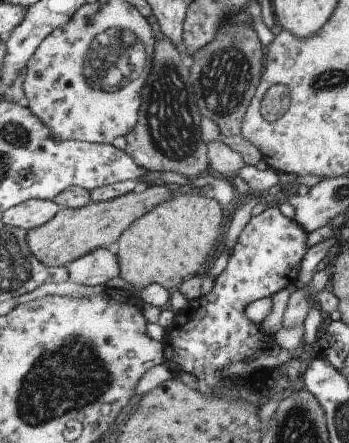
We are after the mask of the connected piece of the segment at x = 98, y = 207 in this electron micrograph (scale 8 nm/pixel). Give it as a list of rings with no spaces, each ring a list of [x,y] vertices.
[[[160,183],[146,184],[129,193],[119,197],[100,202],[90,202],[82,208],[60,208],[60,211],[47,224],[40,225],[36,229],[29,231],[26,236],[26,242],[29,243],[30,253],[34,255],[44,266],[62,267],[71,264],[74,260],[83,257],[86,253],[94,249],[107,249],[119,239],[119,236],[136,220],[154,209],[156,205],[162,205],[172,197],[172,192],[165,189]]]

